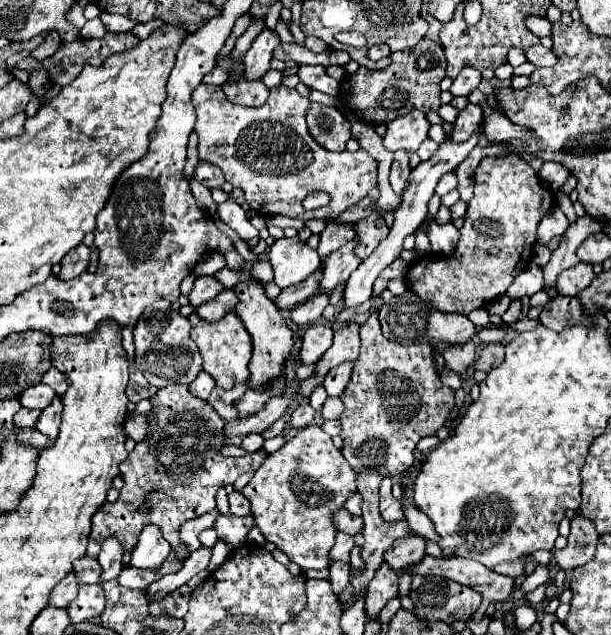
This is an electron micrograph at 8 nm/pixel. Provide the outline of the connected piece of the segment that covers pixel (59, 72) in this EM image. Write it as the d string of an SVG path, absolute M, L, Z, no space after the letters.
M107 32L103 38L95 40L95 38L79 38L75 42L63 42L59 46L59 50L47 58L47 60L35 60L35 58L25 58L21 62L17 62L17 68L19 70L27 70L29 74L35 72L35 70L47 70L49 72L49 80L53 84L59 84L59 86L65 86L69 84L81 70L83 66L101 66L111 54L115 52L123 52L123 50L131 50L133 46L137 44L137 36L131 34L131 32L125 32L125 34L113 34L113 32Z

